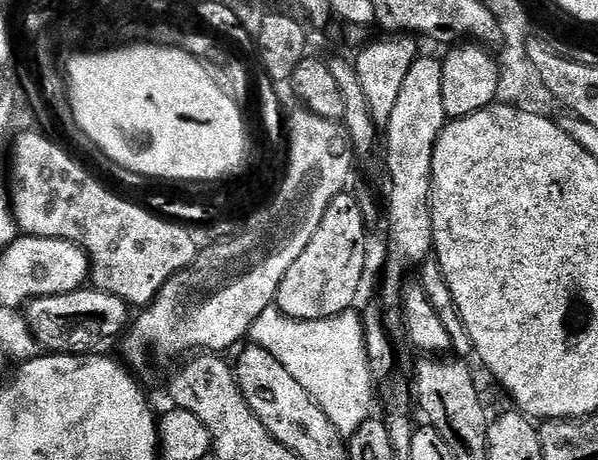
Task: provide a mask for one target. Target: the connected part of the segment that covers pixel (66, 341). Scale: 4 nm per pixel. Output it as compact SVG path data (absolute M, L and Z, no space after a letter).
M82 289L66 295L44 295L42 299L32 300L27 307L27 318L34 332L40 336L46 335L53 344L61 346L58 348L93 349L96 348L93 347L96 343L113 339L117 334L120 336L126 330L131 319L129 311L131 312L130 304L120 295L112 295L109 291Z

